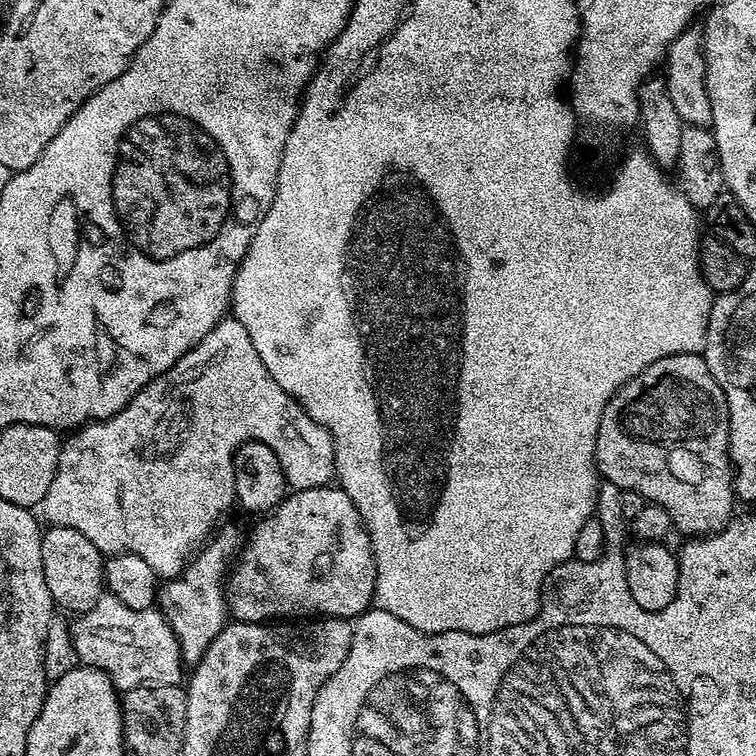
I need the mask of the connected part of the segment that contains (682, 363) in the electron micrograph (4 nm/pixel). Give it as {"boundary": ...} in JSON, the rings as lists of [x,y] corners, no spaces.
{"boundary":[[[683,352],[682,354],[670,354],[666,358],[658,358],[658,362],[654,362],[650,366],[646,366],[642,371],[637,374],[634,378],[630,378],[625,382],[622,387],[616,391],[615,394],[610,398],[610,402],[606,406],[606,410],[602,410],[602,422],[598,422],[598,438],[596,439],[596,470],[597,473],[603,479],[609,480],[615,486],[618,486],[623,491],[626,492],[637,492],[642,494],[644,501],[650,504],[657,504],[662,506],[662,510],[666,510],[666,514],[670,514],[672,519],[672,527],[678,533],[685,532],[683,535],[688,538],[699,538],[701,536],[709,535],[713,532],[719,532],[721,528],[725,528],[728,525],[729,520],[733,519],[734,511],[732,512],[732,504],[734,505],[734,489],[732,486],[732,473],[734,471],[732,466],[732,459],[728,457],[728,407],[726,406],[726,394],[722,394],[722,386],[718,386],[718,382],[714,377],[708,373],[708,367],[704,361],[703,355],[697,354],[695,352]]]}

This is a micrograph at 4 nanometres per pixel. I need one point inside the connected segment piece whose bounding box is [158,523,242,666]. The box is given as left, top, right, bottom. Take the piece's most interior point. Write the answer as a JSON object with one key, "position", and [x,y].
{"position":[195,604]}

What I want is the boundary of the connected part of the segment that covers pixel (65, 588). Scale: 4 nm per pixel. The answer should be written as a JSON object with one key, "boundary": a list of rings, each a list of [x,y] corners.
{"boundary":[[[48,526],[43,529],[40,541],[42,542],[42,574],[46,574],[46,586],[50,589],[50,598],[53,605],[57,609],[65,608],[71,614],[79,614],[90,610],[90,606],[94,606],[94,602],[98,602],[100,597],[105,595],[106,589],[104,587],[104,562],[106,559],[105,553],[98,550],[98,546],[94,546],[94,542],[90,542],[90,538],[86,538],[86,534],[78,534],[78,530],[70,530],[66,526]]]}

